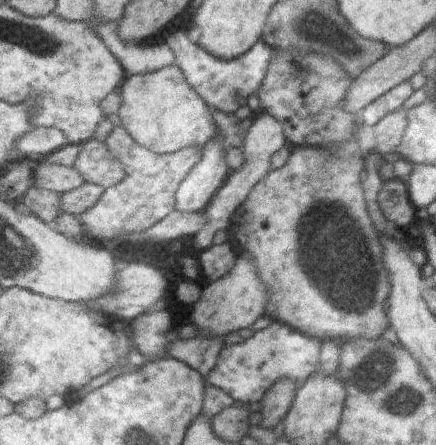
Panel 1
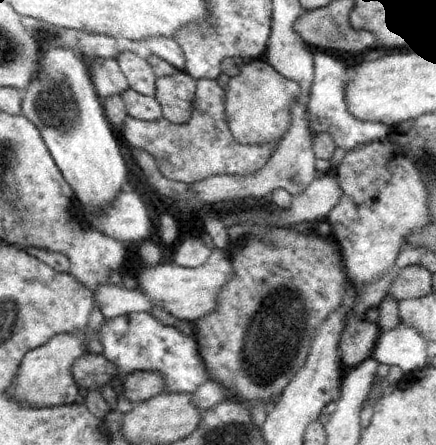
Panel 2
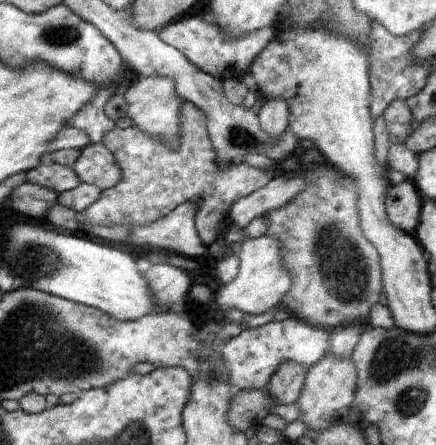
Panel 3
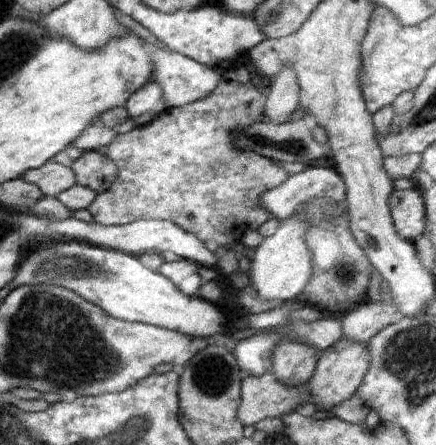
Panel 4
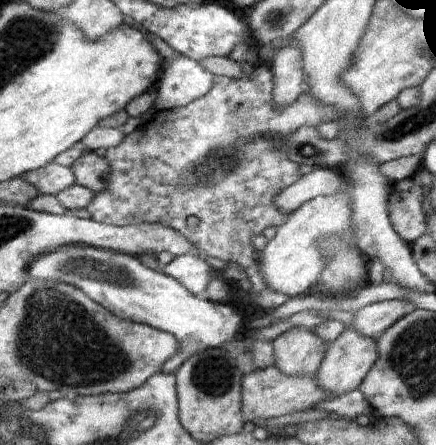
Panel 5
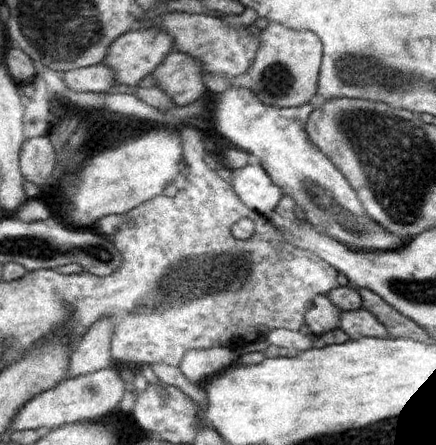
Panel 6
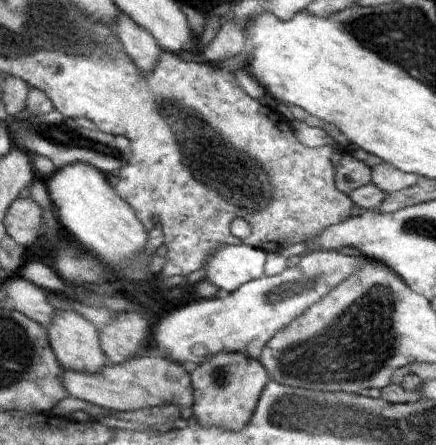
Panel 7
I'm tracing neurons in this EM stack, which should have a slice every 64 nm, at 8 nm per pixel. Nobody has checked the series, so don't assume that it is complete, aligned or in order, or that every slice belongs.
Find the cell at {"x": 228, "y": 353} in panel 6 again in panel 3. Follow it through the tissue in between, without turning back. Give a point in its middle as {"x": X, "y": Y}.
{"x": 235, "y": 132}

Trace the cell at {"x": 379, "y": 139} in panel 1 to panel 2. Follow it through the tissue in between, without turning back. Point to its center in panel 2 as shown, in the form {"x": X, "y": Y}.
{"x": 413, "y": 282}

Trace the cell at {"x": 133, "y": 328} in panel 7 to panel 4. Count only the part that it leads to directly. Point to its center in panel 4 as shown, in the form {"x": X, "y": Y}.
{"x": 293, "y": 363}

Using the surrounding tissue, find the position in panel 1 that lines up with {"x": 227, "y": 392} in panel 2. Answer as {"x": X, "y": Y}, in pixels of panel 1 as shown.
{"x": 347, "y": 333}

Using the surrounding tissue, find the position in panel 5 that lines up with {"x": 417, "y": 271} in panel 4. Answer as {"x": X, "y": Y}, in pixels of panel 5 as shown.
{"x": 417, "y": 271}

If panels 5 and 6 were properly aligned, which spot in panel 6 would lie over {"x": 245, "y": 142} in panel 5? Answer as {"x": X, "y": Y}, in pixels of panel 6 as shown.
{"x": 164, "y": 288}

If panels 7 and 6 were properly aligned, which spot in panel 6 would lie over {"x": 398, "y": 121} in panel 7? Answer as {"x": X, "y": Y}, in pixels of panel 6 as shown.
{"x": 352, "y": 381}

